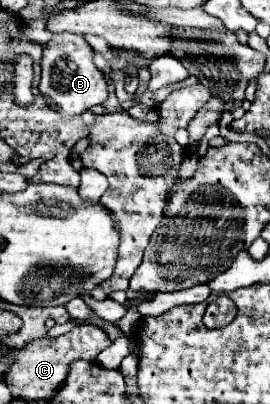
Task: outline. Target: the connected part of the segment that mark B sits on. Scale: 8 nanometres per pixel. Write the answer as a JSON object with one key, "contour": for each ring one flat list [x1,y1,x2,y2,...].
{"contour":[[60,33,60,35,54,35,44,45,42,79,40,79,38,91,44,95,46,105,58,111,62,119,72,119,76,115,82,115,94,105,102,105,108,97,108,89,106,89,108,81,104,73,94,65,92,57,94,57,92,47,80,35]]}

